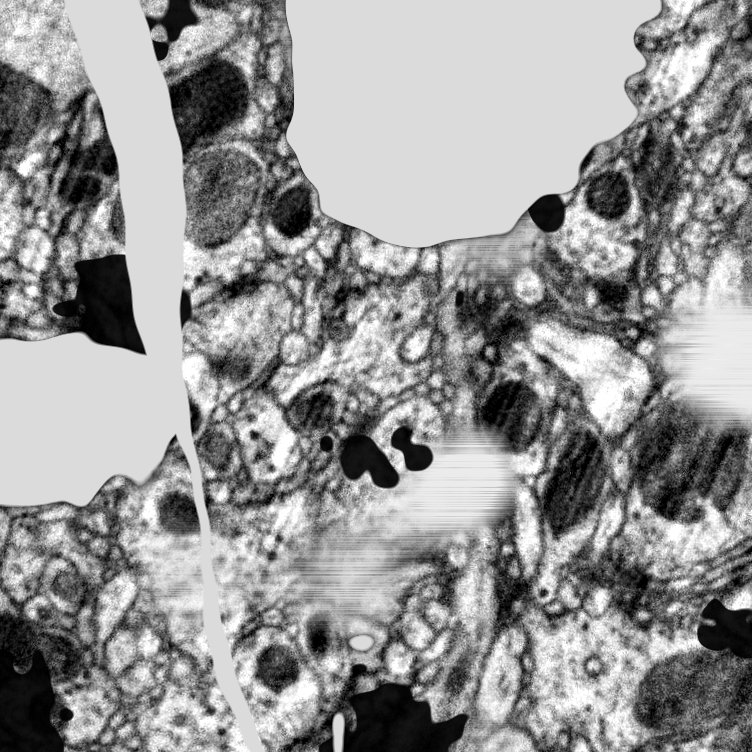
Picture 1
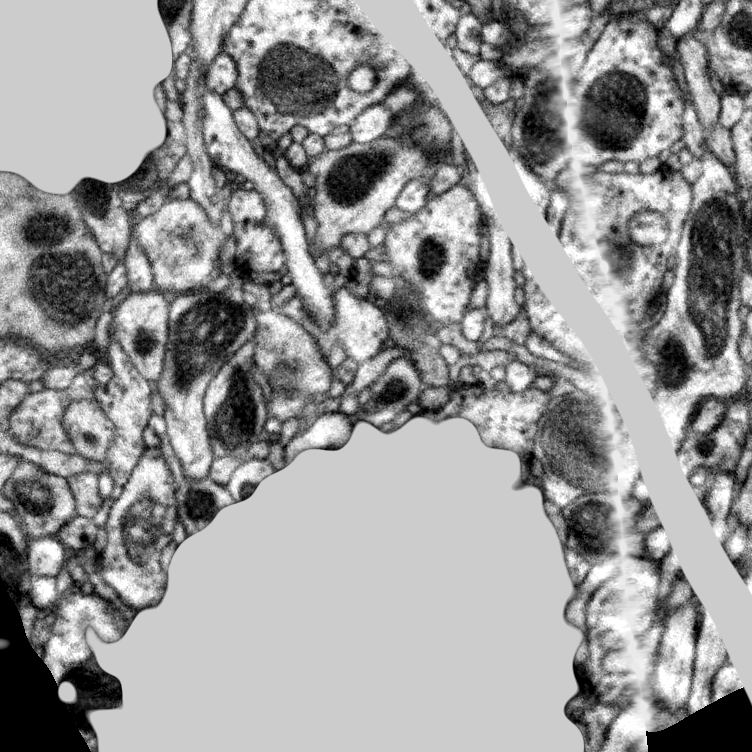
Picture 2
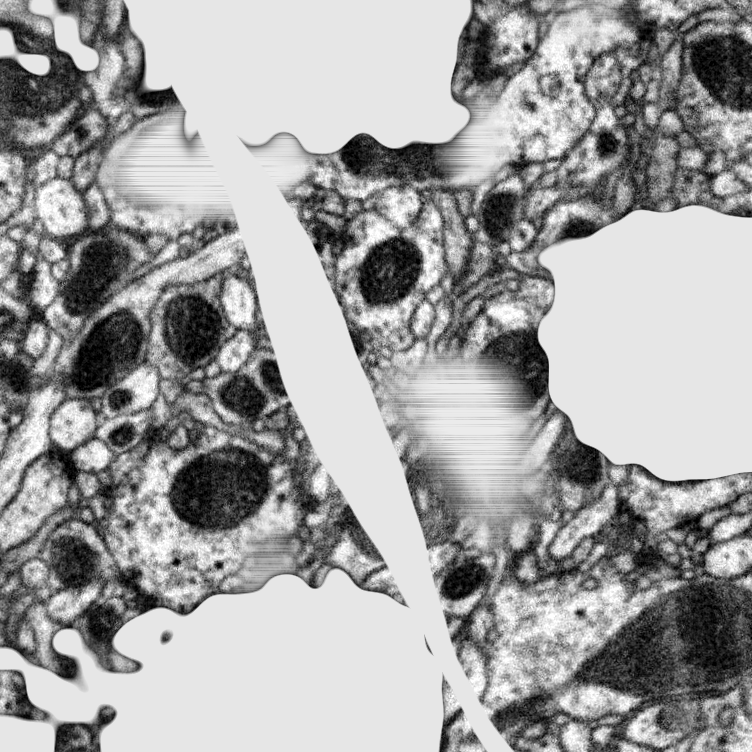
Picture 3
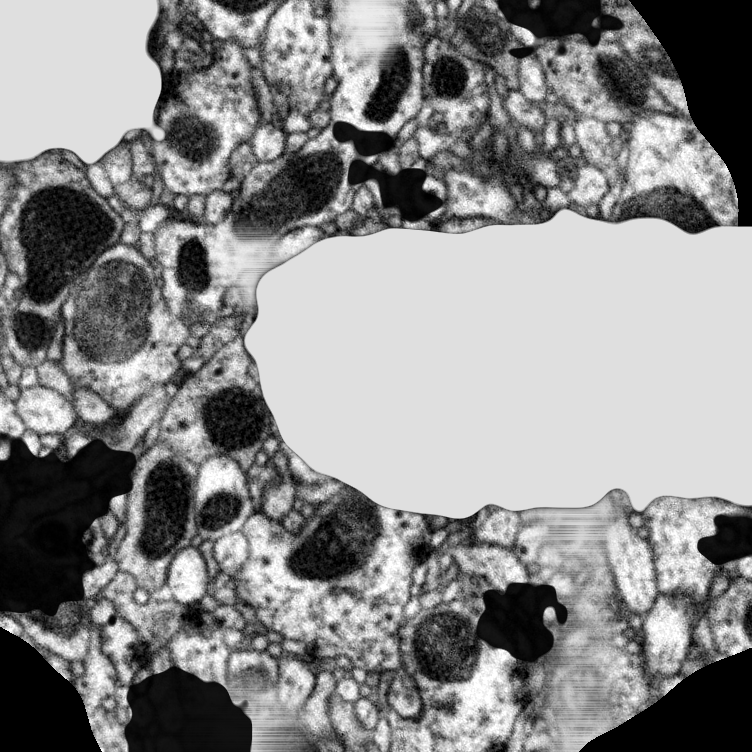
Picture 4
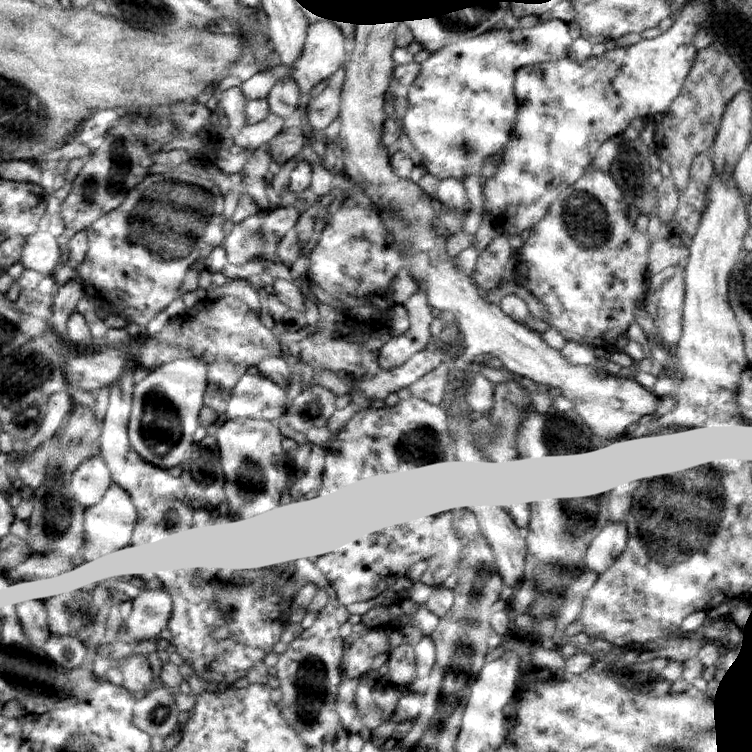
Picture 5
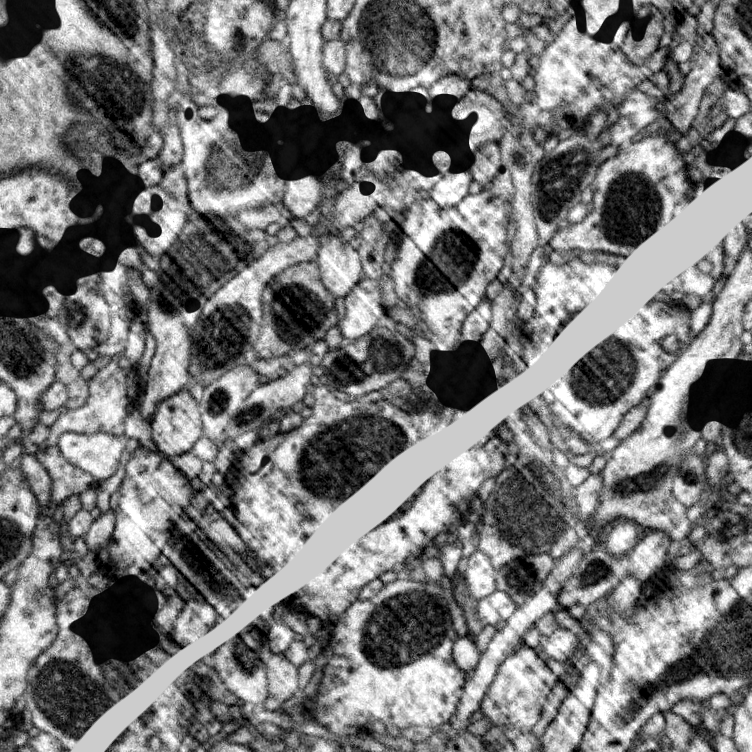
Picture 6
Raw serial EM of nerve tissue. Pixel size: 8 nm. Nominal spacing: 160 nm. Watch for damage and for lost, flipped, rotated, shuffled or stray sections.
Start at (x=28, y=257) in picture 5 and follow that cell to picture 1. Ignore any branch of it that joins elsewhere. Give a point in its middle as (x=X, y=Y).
(x=37, y=250)

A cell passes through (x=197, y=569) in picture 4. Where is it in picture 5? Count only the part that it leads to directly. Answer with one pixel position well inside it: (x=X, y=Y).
(x=91, y=482)

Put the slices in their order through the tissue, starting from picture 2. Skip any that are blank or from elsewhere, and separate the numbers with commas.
2, 6, 3, 4, 1, 5

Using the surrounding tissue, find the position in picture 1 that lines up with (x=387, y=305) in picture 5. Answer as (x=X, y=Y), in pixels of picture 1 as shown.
(x=409, y=288)

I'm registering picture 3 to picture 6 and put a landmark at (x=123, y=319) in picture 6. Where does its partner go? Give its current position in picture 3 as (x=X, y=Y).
(x=31, y=308)

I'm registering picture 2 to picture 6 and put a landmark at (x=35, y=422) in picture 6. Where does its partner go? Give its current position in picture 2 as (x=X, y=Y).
(x=84, y=559)

